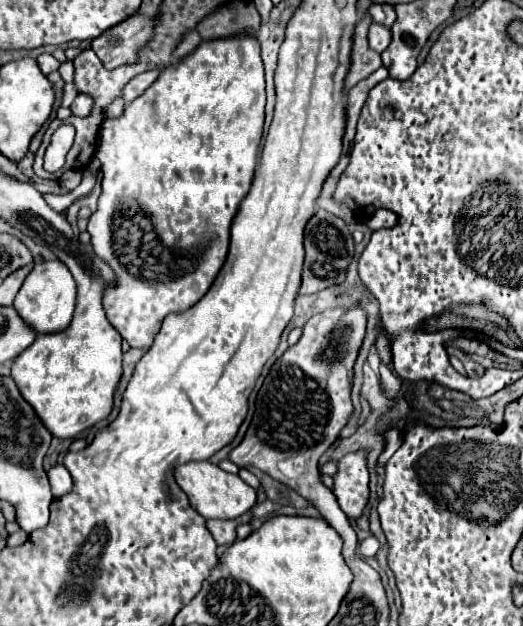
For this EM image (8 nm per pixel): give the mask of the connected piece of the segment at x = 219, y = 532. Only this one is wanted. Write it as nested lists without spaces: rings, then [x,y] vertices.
[[[250,510],[243,514],[241,518],[237,518],[237,520],[207,520],[207,530],[211,532],[211,536],[215,538],[215,542],[217,542],[219,546],[221,546],[221,544],[229,546],[229,544],[233,544],[233,542],[237,540],[237,534],[235,534],[237,524],[249,522],[252,516],[253,514]]]

